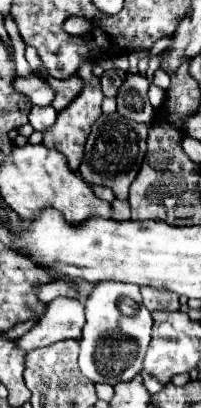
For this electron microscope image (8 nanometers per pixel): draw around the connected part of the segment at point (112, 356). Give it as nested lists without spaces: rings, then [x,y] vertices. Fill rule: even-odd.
[[[97,282],[85,300],[85,318],[87,322],[83,326],[79,354],[81,372],[93,382],[105,382],[111,386],[133,380],[143,368],[143,358],[151,342],[153,326],[153,318],[143,306],[139,286],[129,286],[123,282]],[[121,306],[131,308],[131,312],[121,310]],[[125,348],[129,348],[129,352]]]

